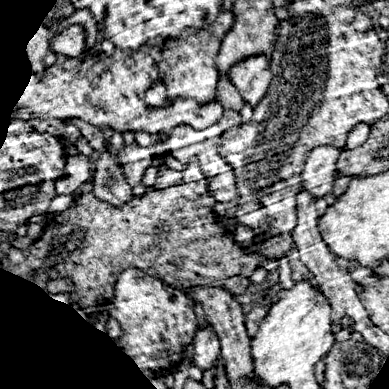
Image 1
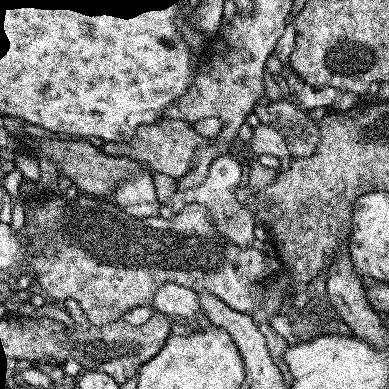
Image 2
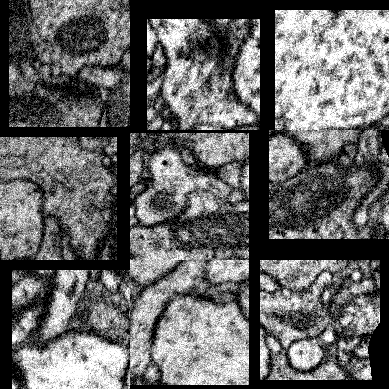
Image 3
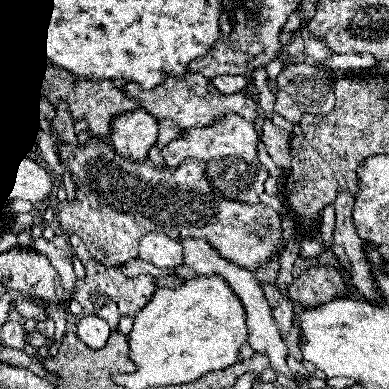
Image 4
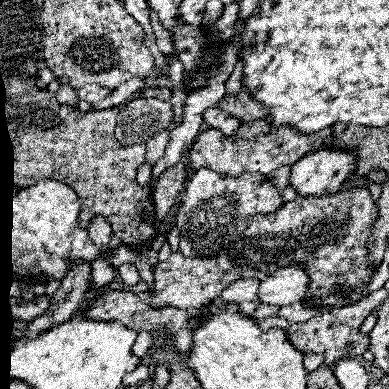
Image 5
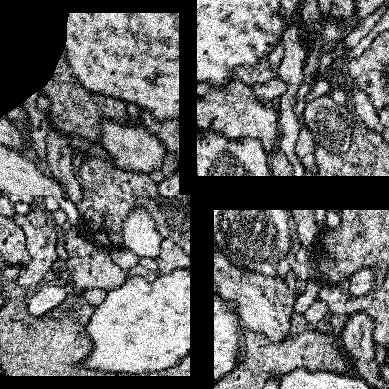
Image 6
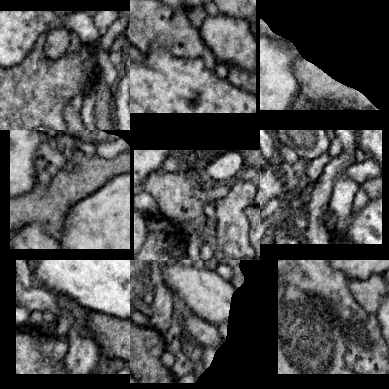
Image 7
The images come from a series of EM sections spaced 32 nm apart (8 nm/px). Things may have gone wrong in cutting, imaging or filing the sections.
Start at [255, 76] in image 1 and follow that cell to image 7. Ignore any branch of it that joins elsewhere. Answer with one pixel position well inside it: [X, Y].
[234, 44]

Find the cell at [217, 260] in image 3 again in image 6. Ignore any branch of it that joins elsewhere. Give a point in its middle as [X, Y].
[140, 237]

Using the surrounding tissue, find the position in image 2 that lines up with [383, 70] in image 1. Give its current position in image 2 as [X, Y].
[65, 306]

